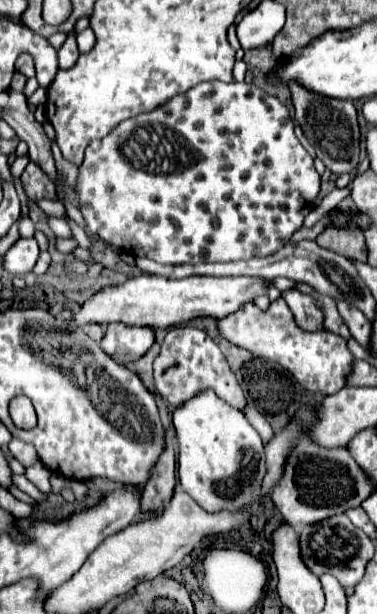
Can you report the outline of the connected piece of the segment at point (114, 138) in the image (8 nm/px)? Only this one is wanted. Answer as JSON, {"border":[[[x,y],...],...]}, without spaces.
{"border":[[[204,82],[188,92],[174,96],[164,108],[156,112],[140,114],[132,120],[118,124],[104,140],[92,142],[86,148],[84,162],[78,174],[78,194],[80,194],[80,212],[88,222],[88,228],[100,234],[104,240],[120,246],[124,252],[152,258],[160,264],[198,264],[198,262],[238,262],[248,258],[264,258],[276,254],[284,248],[292,234],[300,230],[304,218],[314,210],[316,198],[320,194],[320,174],[314,168],[310,154],[294,136],[294,124],[290,120],[288,108],[274,96],[264,94],[260,88],[246,82]]]}

